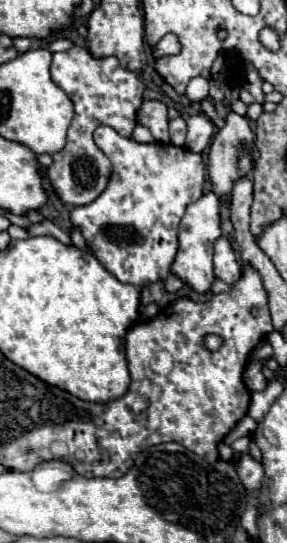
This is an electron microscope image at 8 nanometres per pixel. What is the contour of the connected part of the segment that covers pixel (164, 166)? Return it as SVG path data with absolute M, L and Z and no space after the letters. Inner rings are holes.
M109 126L95 130L95 144L111 160L113 174L99 198L69 212L71 224L81 230L95 258L117 280L133 286L165 280L177 254L177 228L185 208L203 194L205 164L201 154L173 144L139 144Z

